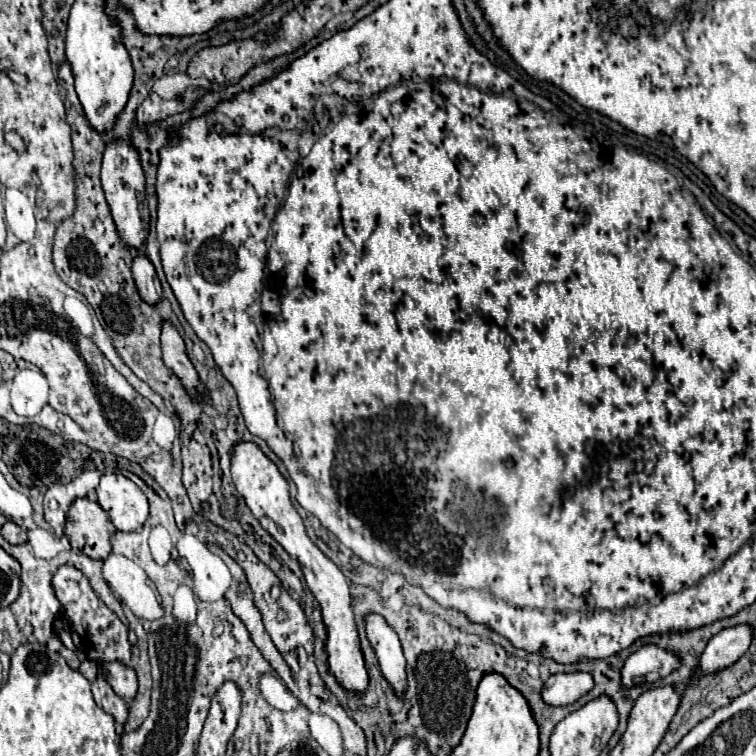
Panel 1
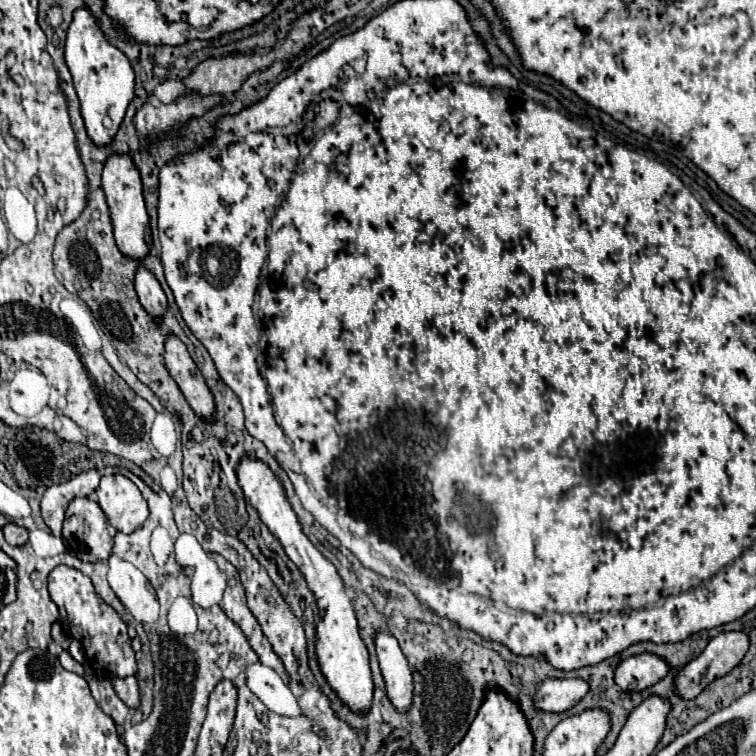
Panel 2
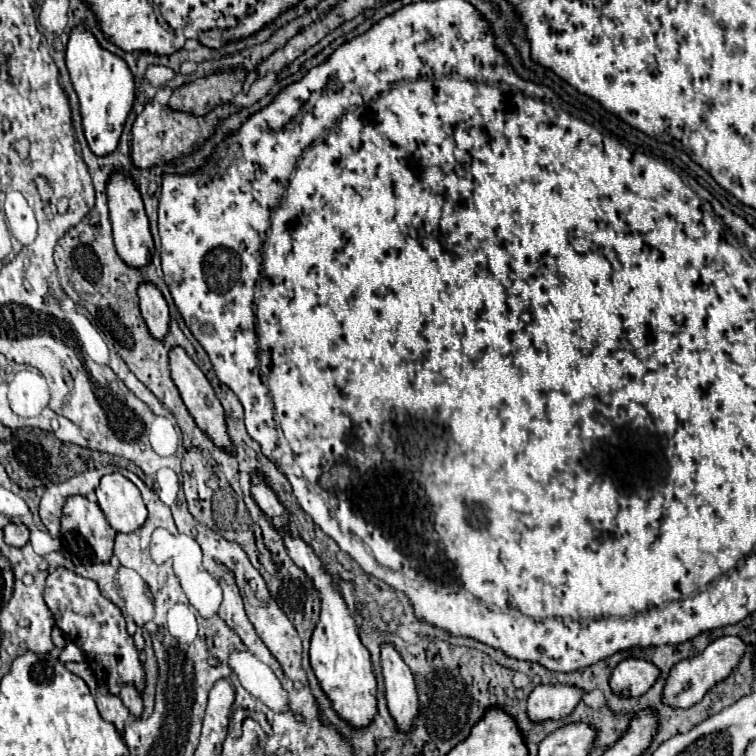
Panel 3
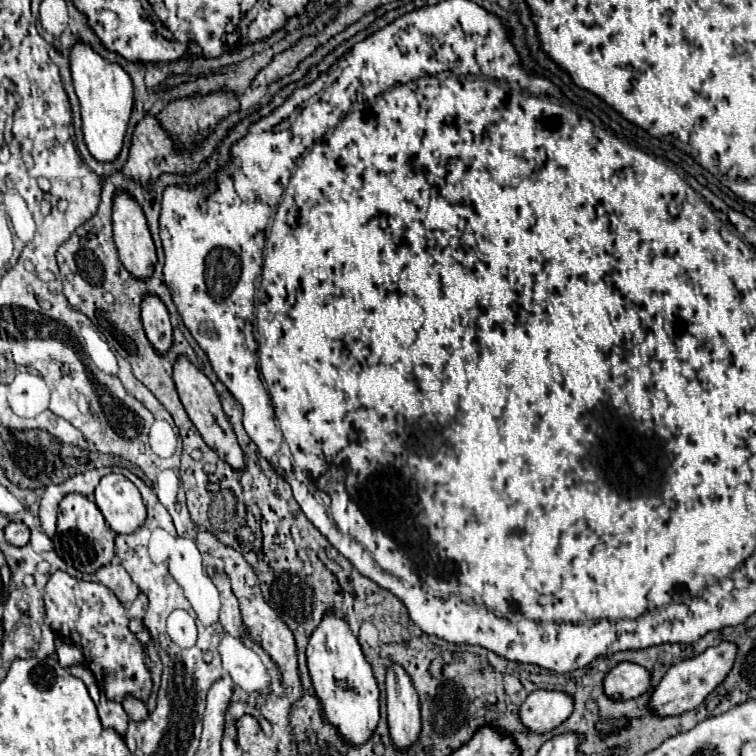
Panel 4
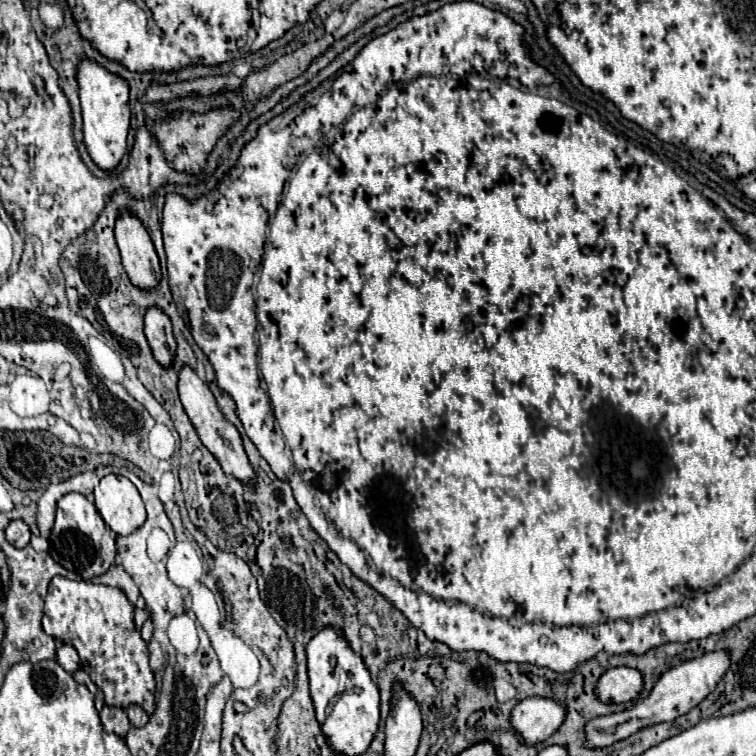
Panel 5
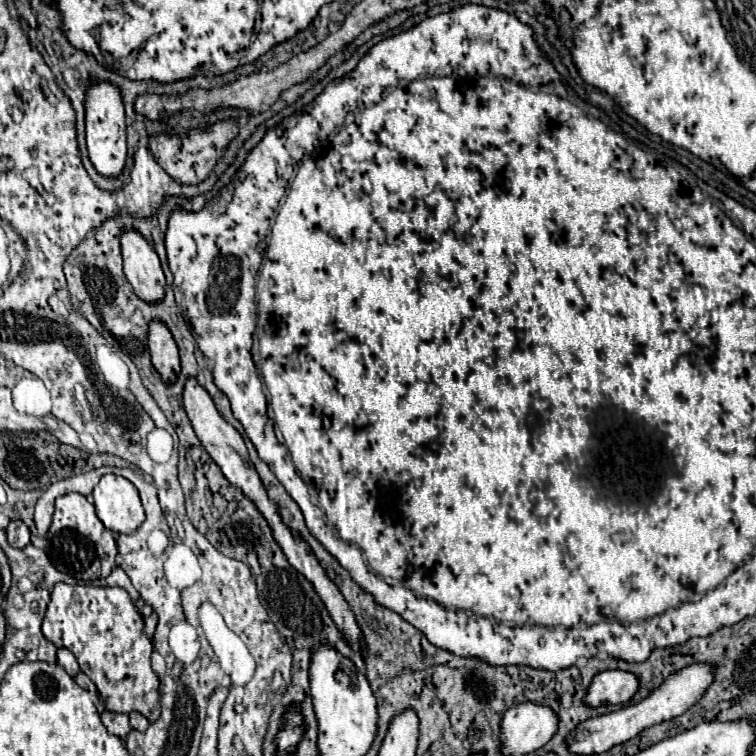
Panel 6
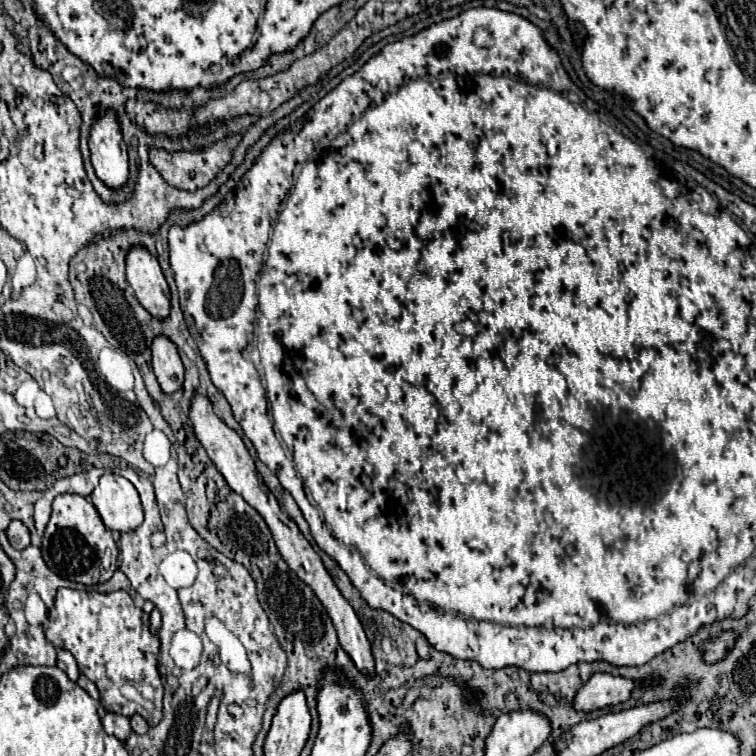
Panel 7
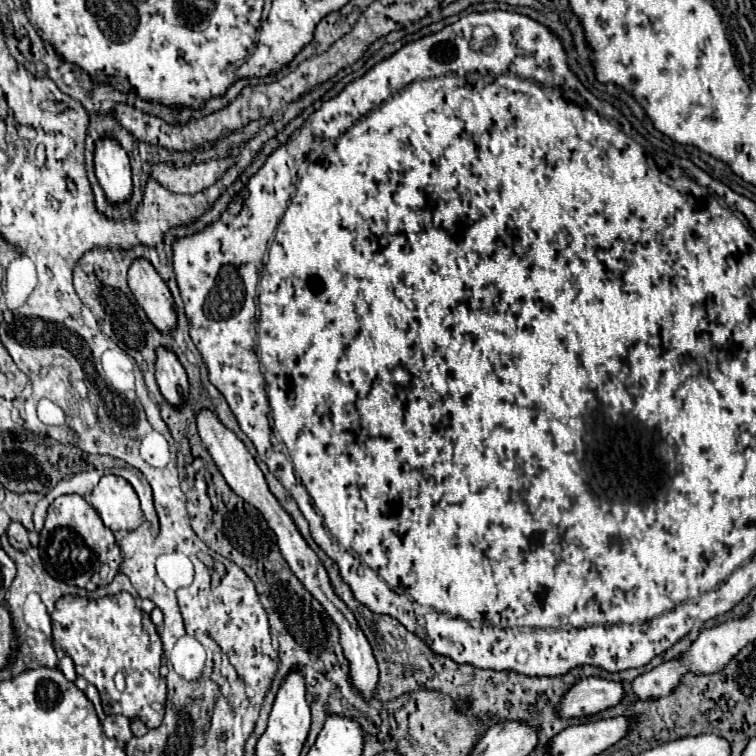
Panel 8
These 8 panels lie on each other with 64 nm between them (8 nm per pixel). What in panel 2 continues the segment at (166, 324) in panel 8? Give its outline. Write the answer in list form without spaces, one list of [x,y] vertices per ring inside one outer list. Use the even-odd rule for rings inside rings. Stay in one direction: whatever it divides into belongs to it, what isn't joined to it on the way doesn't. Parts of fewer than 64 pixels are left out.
[[[112,154],[102,172],[102,188],[106,194],[106,202],[110,206],[110,216],[114,224],[114,238],[118,248],[130,258],[144,258],[152,246],[148,212],[142,196],[142,178],[130,154]]]

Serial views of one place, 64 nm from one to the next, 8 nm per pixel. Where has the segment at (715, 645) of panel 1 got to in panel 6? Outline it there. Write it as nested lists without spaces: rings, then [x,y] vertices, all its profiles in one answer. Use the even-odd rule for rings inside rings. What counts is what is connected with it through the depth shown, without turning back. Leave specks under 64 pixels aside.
[[[696,662],[696,664],[688,664],[682,670],[670,674],[648,698],[644,698],[638,704],[632,706],[624,706],[616,712],[604,714],[604,716],[596,716],[592,720],[586,720],[584,724],[580,724],[580,732],[584,732],[580,738],[574,738],[570,748],[576,754],[600,754],[610,750],[616,744],[624,744],[626,740],[634,738],[638,732],[642,732],[644,728],[650,728],[654,724],[666,722],[666,720],[674,720],[680,714],[684,714],[688,708],[692,708],[702,696],[704,692],[710,688],[714,680],[714,666],[706,664],[706,662]]]

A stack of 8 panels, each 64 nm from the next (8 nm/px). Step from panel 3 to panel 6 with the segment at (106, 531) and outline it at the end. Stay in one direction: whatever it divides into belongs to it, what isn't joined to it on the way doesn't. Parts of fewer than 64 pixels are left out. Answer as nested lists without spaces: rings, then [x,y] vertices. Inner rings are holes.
[[[64,494],[56,500],[56,512],[52,526],[48,530],[48,556],[52,564],[60,570],[76,578],[78,582],[94,582],[102,576],[108,576],[114,568],[116,542],[114,534],[104,528],[100,518],[96,516],[96,508],[82,494]]]

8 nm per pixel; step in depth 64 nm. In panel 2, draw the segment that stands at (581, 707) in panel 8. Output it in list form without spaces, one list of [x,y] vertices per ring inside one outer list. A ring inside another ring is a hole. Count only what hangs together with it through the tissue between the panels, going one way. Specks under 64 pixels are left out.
[[[650,652],[630,656],[616,668],[616,684],[624,692],[642,692],[662,680],[670,672],[670,664]]]

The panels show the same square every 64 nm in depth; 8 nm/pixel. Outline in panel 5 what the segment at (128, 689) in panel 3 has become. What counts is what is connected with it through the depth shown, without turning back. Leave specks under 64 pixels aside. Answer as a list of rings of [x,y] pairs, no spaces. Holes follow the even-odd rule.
[[[130,704],[128,708],[126,708],[126,714],[128,714],[128,718],[130,718],[130,724],[134,724],[134,726],[144,726],[146,722],[148,722],[148,714],[140,708],[140,706],[136,706],[136,704]]]

